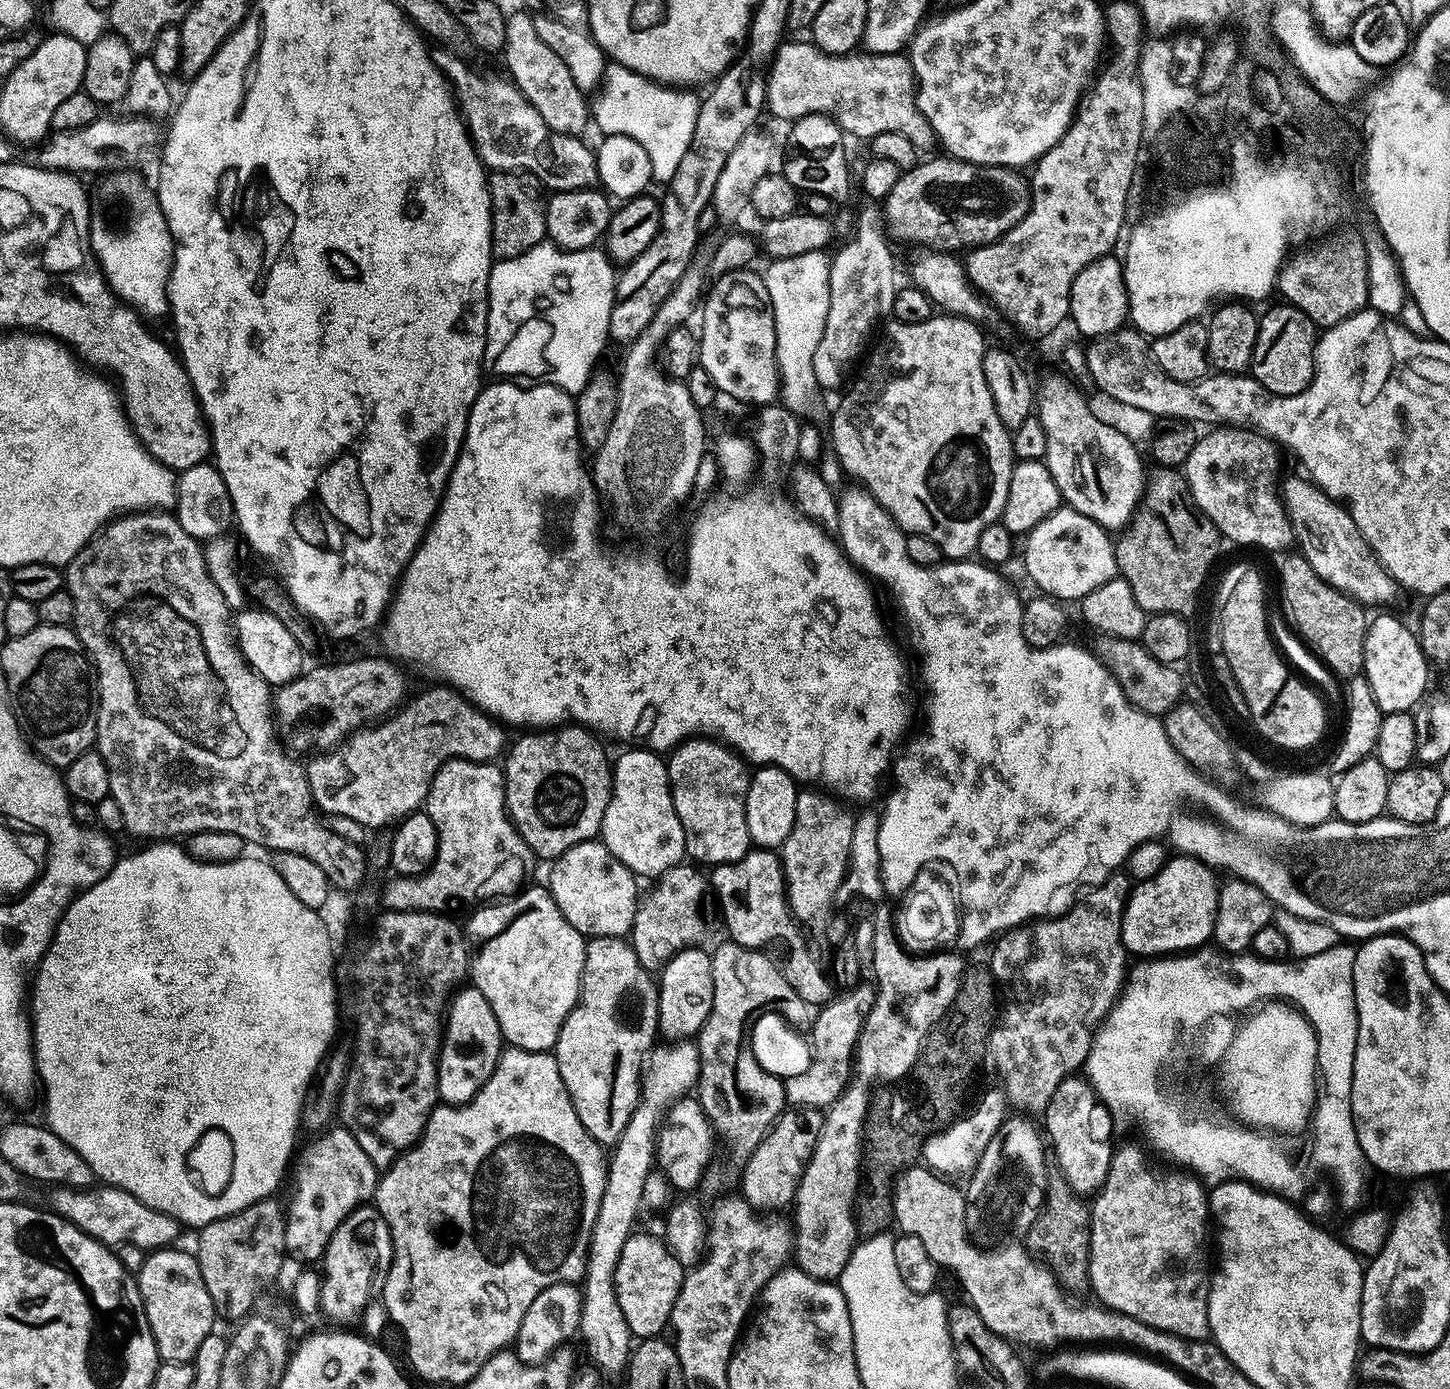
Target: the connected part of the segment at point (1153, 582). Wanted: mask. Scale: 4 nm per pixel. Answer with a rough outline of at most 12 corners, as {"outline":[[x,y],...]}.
{"outline":[[1176,470],[1115,541],[1146,614],[1191,617],[1222,537]]}

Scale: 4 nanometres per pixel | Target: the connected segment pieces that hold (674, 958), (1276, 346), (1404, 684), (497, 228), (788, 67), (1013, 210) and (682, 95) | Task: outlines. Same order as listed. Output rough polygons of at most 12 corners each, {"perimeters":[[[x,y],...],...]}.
{"perimeters":[[[671,955],[658,976],[659,1033],[700,1031],[714,1002],[712,957]],[[1287,302],[1261,315],[1250,375],[1266,390],[1306,390],[1316,325]],[[1375,616],[1364,677],[1386,714],[1425,699],[1430,665],[1396,616]],[[493,171],[492,255],[545,239],[546,189],[529,172]],[[783,41],[769,107],[828,115],[849,137],[937,143],[907,55]],[[947,154],[901,171],[891,235],[999,240],[1028,212],[1019,171]],[[616,61],[590,110],[605,135],[640,142],[671,183],[699,97]]]}

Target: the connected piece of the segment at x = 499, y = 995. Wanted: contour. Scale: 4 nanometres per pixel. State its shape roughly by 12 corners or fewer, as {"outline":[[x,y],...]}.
{"outline":[[547,887],[477,907],[470,980],[513,1048],[546,1052],[586,937]]}

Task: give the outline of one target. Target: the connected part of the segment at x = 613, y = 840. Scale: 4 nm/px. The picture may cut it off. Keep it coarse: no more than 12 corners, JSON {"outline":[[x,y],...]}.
{"outline":[[615,757],[599,839],[633,876],[685,859],[665,757]]}

